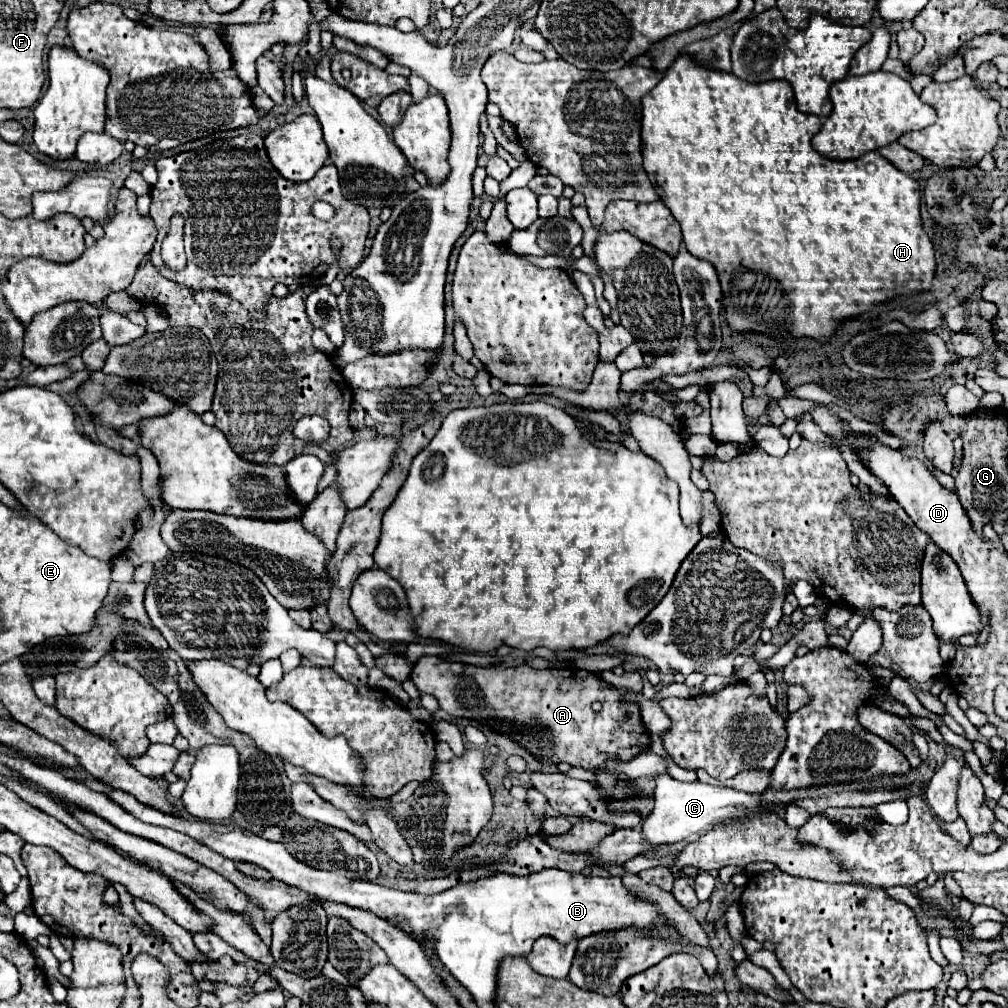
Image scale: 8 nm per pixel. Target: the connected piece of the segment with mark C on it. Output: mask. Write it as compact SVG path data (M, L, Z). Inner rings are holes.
M656 775L654 781L656 781L656 791L654 791L656 805L642 825L642 831L652 845L672 845L684 841L690 835L706 831L714 823L736 817L738 813L750 813L752 809L760 807L760 801L756 799L754 793L738 791L734 787L722 787L702 781L682 783L672 779L670 775Z

